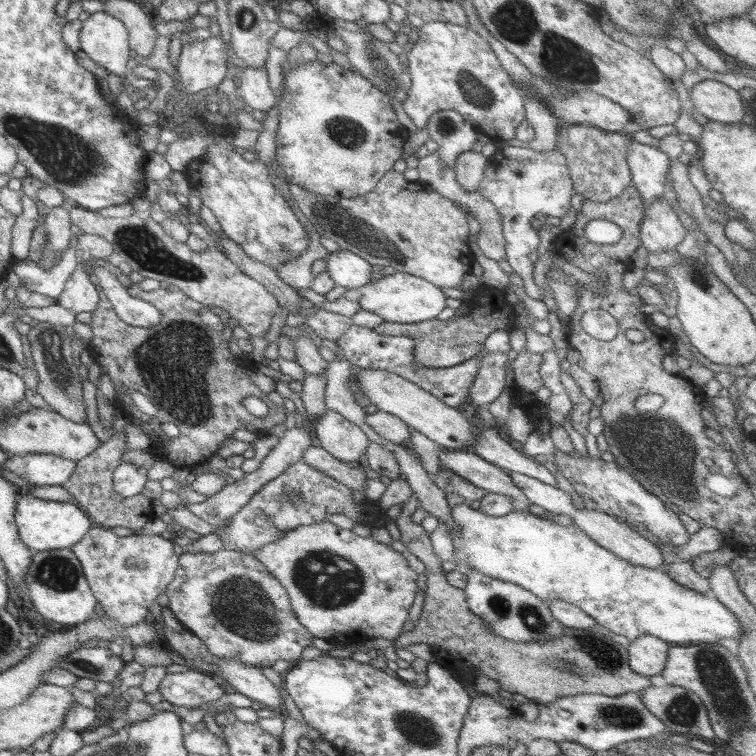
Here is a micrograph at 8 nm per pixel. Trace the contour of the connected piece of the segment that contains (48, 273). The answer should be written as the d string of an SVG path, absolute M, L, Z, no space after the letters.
M74 232L74 237L68 243L68 249L64 249L61 259L52 269L42 270L36 262L24 259L14 262L14 274L20 278L22 287L50 298L58 298L64 290L66 281L72 273L78 271L81 256L77 248L76 238L79 233Z

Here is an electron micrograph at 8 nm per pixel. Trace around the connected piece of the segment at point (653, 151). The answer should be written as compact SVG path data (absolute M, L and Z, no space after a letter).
M630 139L626 161L631 173L631 187L640 192L646 205L663 196L671 161L667 154L659 148Z

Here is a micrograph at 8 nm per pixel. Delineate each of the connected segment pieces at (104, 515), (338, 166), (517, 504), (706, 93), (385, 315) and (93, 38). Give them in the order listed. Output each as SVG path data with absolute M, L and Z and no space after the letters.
M116 412L116 420L113 422L114 436L106 442L100 443L88 456L76 461L75 470L72 476L62 484L68 490L72 501L83 510L97 527L113 529L114 527L139 530L147 522L156 518L152 510L152 502L146 496L137 494L130 498L120 496L114 490L113 476L114 469L122 463L122 454L126 452L126 436L124 427L131 421L124 417L122 412Z
M319 60L301 65L296 69L290 70L288 73L281 72L284 76L284 93L283 98L278 101L276 108L278 111L279 126L277 128L276 137L276 160L278 165L284 170L284 176L288 184L297 185L299 188L308 190L312 194L318 196L336 196L340 198L354 198L354 196L362 196L374 189L378 182L390 171L393 170L394 163L402 156L402 149L409 138L408 131L398 120L391 106L390 97L383 94L378 87L374 87L366 78L360 76L350 69L344 69L335 64L324 64Z
M440 447L437 454L444 467L466 479L466 481L470 481L480 490L512 497L513 511L529 511L532 502L514 484L509 473L505 473L494 464L486 462L480 455L470 449L452 451L451 449L440 450Z
M704 80L692 86L690 98L695 110L714 122L740 123L744 117L744 102L738 91L718 80Z
M401 272L386 275L376 282L365 284L362 288L348 290L344 296L360 304L361 310L380 316L385 322L402 325L416 325L436 319L447 307L447 297L439 286L426 279Z
M100 11L84 22L79 35L81 52L95 64L124 81L130 57L129 35L124 23Z

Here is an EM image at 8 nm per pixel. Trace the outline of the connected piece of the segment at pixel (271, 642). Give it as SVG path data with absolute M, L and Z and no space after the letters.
M224 548L218 552L214 552L214 554L193 554L192 552L185 551L184 554L178 558L178 567L174 579L169 583L165 594L170 601L167 608L172 610L172 614L177 618L176 620L178 620L184 628L190 630L194 636L198 636L198 638L202 640L201 642L206 646L208 653L221 660L240 660L243 664L254 666L260 670L272 667L278 660L296 663L298 660L301 660L302 651L306 647L311 646L312 637L314 637L298 622L298 618L296 618L296 614L294 614L292 610L286 590L278 583L278 580L276 580L272 574L269 574L266 571L266 567L254 558L254 556L243 554L242 552Z

